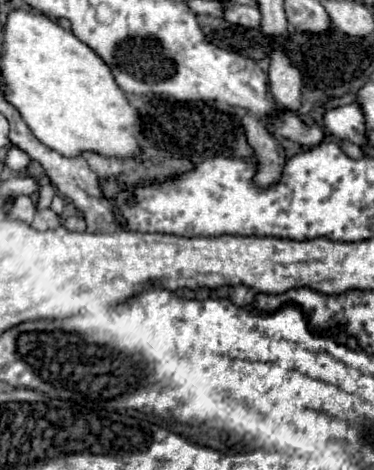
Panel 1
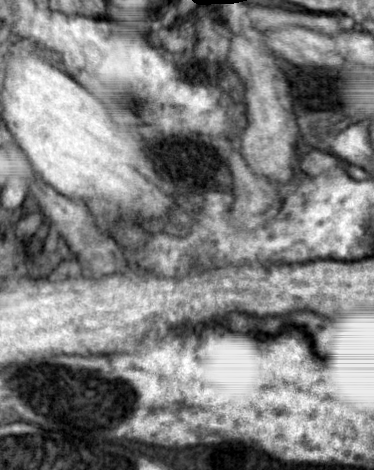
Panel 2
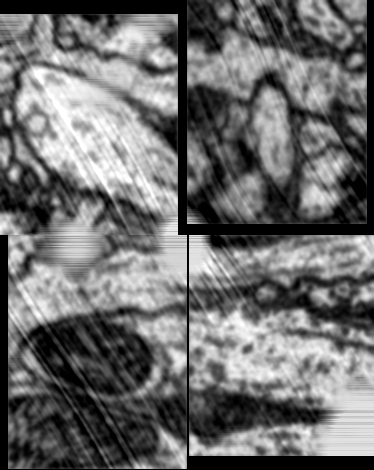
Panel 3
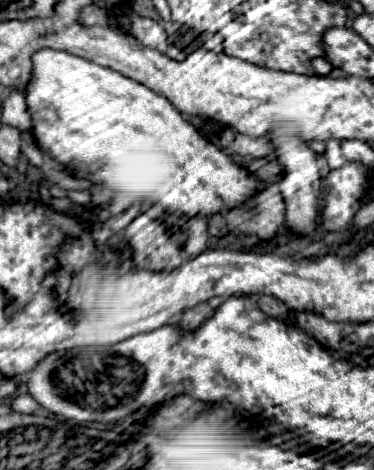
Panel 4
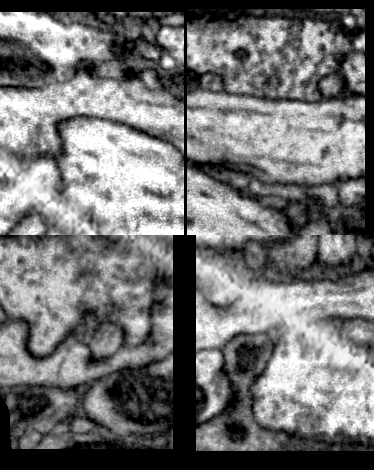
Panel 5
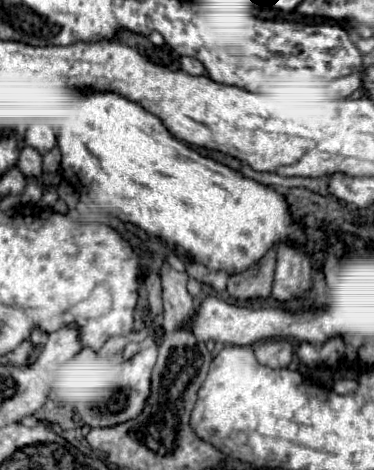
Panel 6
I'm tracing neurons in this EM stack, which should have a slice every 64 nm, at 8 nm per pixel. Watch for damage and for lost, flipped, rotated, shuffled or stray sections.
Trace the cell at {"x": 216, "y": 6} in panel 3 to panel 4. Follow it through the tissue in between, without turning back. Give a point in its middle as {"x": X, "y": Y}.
{"x": 215, "y": 42}

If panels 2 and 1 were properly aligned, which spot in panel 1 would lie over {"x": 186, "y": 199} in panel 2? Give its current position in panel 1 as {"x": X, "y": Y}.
{"x": 194, "y": 164}

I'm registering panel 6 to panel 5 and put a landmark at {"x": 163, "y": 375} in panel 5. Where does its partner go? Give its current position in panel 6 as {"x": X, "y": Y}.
{"x": 123, "y": 375}

